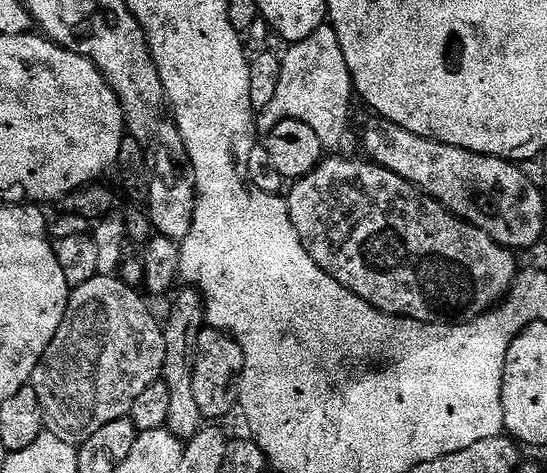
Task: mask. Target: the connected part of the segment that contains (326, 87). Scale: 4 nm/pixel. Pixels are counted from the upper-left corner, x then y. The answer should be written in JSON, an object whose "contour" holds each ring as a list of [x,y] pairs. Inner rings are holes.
{"contour":[[[325,22],[309,38],[301,42],[290,45],[286,49],[287,53],[282,53],[281,63],[283,69],[277,82],[277,94],[273,94],[273,102],[269,102],[267,108],[262,109],[257,116],[257,128],[260,133],[266,134],[286,120],[296,120],[305,122],[317,138],[321,138],[324,149],[335,150],[339,143],[347,136],[347,123],[351,120],[351,96],[353,100],[353,85],[349,66],[345,66],[345,54],[341,54],[341,42],[337,42],[337,34],[332,30],[330,23]]]}

